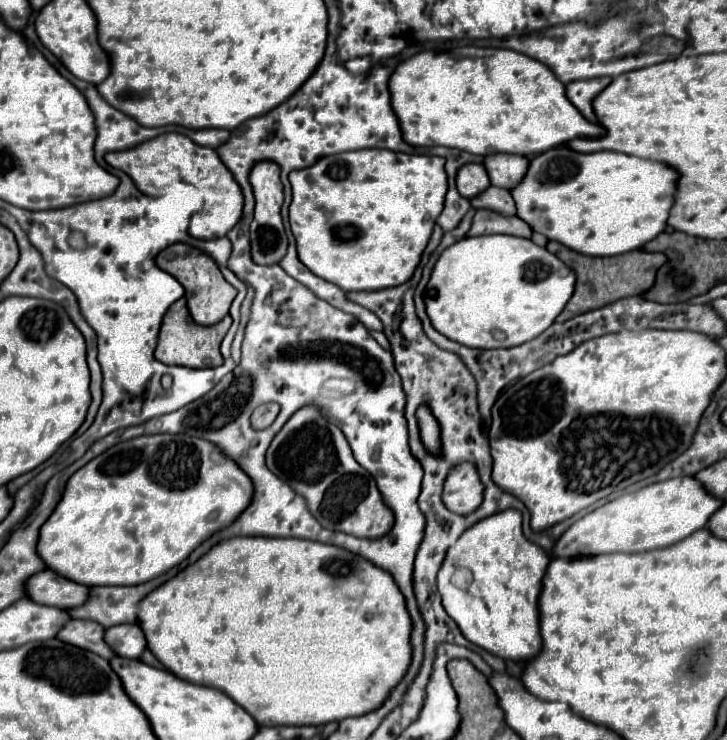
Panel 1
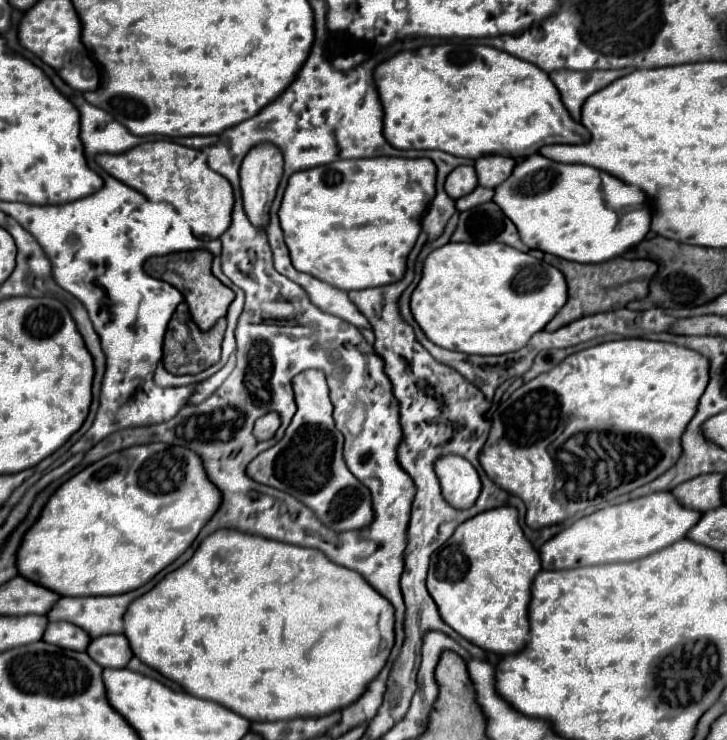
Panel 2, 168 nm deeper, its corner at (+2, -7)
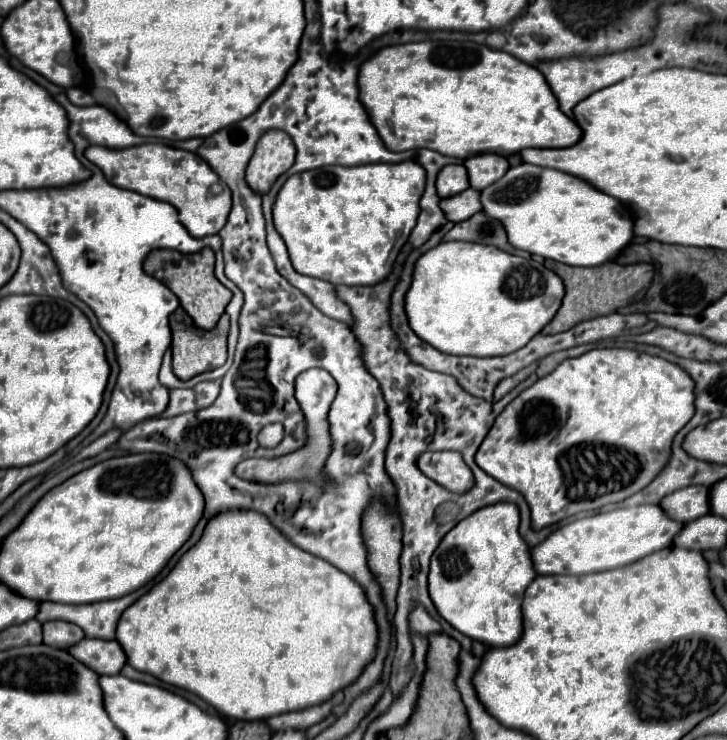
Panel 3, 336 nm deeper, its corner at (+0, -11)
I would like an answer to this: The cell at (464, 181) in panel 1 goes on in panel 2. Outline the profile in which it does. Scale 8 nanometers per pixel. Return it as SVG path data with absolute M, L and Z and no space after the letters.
M470 165L456 167L446 179L446 193L452 199L460 199L460 197L472 193L476 187L478 187L478 177L476 177L474 167L470 167Z

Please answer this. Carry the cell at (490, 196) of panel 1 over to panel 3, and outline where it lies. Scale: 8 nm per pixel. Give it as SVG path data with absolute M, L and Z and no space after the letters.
M466 189L466 191L458 193L458 195L452 195L450 199L442 199L440 207L442 207L448 221L460 223L462 219L470 219L470 215L474 215L474 213L478 213L482 209L480 191Z

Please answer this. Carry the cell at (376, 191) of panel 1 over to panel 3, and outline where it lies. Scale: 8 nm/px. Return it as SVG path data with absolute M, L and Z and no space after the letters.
M404 161L404 163L374 163L374 165L356 165L356 167L320 167L320 169L312 169L312 171L306 171L306 173L296 173L296 175L290 175L288 181L282 185L282 189L278 191L276 195L276 201L274 201L274 207L272 207L272 215L274 215L274 227L276 231L280 233L280 237L284 239L286 247L288 247L288 253L290 253L290 261L294 265L294 269L302 275L308 275L308 277L318 277L318 279L324 279L332 285L370 285L370 283L380 283L390 271L392 271L392 265L394 265L394 259L396 255L400 253L402 245L408 241L408 235L410 231L414 229L416 225L416 219L418 219L418 213L420 213L420 197L424 193L424 183L426 183L426 171L416 163L416 161Z

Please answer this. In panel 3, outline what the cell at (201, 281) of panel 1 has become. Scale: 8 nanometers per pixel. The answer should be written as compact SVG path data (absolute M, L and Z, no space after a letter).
M210 247L192 255L182 255L174 249L154 249L144 259L144 271L166 283L168 289L180 299L184 311L202 329L212 329L232 299L232 293L214 277L214 251Z

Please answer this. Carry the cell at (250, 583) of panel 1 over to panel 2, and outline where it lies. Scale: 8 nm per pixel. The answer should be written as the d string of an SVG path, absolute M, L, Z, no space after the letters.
M218 531L212 537L206 537L194 553L194 557L180 569L166 575L152 591L138 597L124 615L124 633L130 641L130 647L136 657L140 657L146 665L160 671L164 677L180 683L188 693L200 699L216 701L224 705L226 709L260 723L272 723L272 721L284 721L284 719L308 719L308 717L320 717L328 715L338 709L346 709L352 703L360 699L364 693L364 687L384 669L390 649L394 643L394 607L384 599L360 573L346 569L342 565L332 563L322 551L298 547L298 545L286 545L280 541L270 541L258 535L246 535L240 531Z

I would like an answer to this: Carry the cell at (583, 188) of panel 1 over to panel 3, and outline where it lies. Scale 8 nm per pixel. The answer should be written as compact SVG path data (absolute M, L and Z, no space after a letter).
M520 163L498 183L480 191L482 211L506 227L510 245L574 267L596 267L614 259L634 237L630 211L590 183L546 167Z

